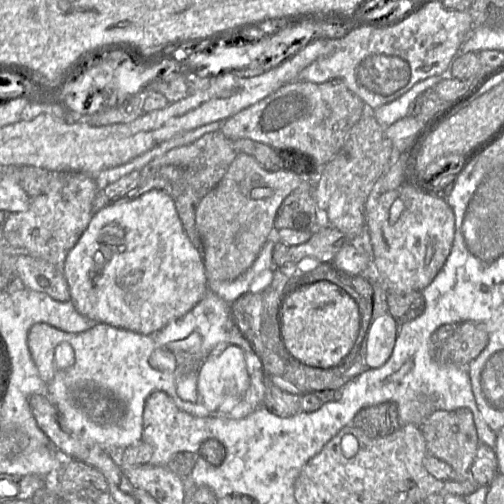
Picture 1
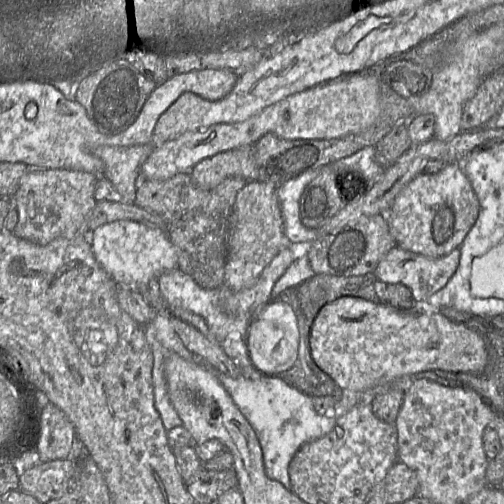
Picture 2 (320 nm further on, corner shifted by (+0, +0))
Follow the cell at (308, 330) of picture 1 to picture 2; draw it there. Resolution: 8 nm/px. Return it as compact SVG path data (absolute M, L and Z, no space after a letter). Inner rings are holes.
M344 296L326 303L316 315L309 336L314 363L342 390L367 391L428 370L480 373L487 364L482 337L438 311L415 303L411 310L394 310L380 302Z

